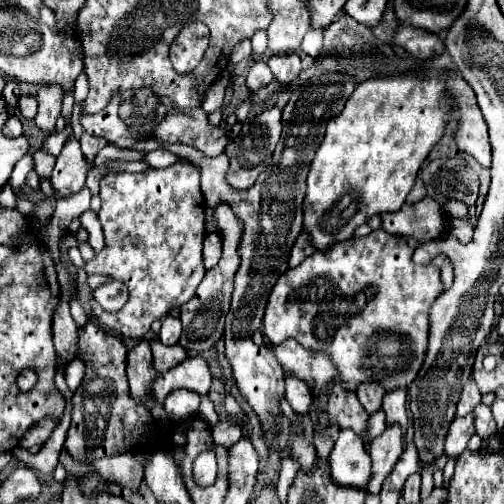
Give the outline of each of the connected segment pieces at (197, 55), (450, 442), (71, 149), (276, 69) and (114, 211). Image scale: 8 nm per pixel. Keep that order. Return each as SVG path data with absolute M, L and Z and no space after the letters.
M189 21L170 45L170 61L178 73L192 71L208 47L208 27L200 21Z
M468 413L464 417L456 417L452 421L452 427L448 431L448 439L446 439L446 445L444 445L446 455L448 457L460 455L466 449L472 435L474 435L474 415Z
M70 137L62 153L56 157L56 167L50 179L56 197L68 197L78 193L84 187L90 169L92 165L84 157L80 143L74 137Z
M278 53L268 57L268 67L272 69L278 83L290 83L298 77L302 71L300 67L300 55L298 53Z
M180 161L166 169L148 169L144 173L110 171L100 181L100 199L102 209L98 217L104 229L106 247L94 259L84 261L84 271L110 275L124 281L130 291L130 299L118 313L96 313L96 319L100 323L106 323L106 327L112 327L114 323L114 331L122 333L122 337L142 339L156 319L164 319L172 309L180 309L196 295L196 287L206 273L202 257L206 229L200 173L198 167L190 161Z

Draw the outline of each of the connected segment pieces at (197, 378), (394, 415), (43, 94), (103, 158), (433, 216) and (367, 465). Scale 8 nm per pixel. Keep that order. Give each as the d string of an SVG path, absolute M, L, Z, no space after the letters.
M200 355L190 357L176 365L174 369L166 371L164 375L158 375L156 387L152 387L152 393L158 401L164 401L164 397L174 389L190 389L200 395L206 395L212 383L212 375L208 371L208 361Z
M394 389L394 391L386 391L384 399L382 399L382 409L386 411L386 425L398 423L402 425L402 429L406 431L406 389Z
M44 85L36 95L38 115L34 121L44 131L44 135L52 133L56 127L56 119L62 109L62 97L64 97L64 91L60 85Z
M106 145L98 155L94 157L94 165L106 165L112 161L142 161L146 157L146 151L134 151L134 149L118 149L116 145Z
M430 197L420 203L406 203L396 213L380 215L382 229L396 235L418 239L418 243L434 241L444 233L444 207Z
M342 431L342 437L330 453L328 467L330 479L338 487L366 489L372 475L370 455L354 431Z

